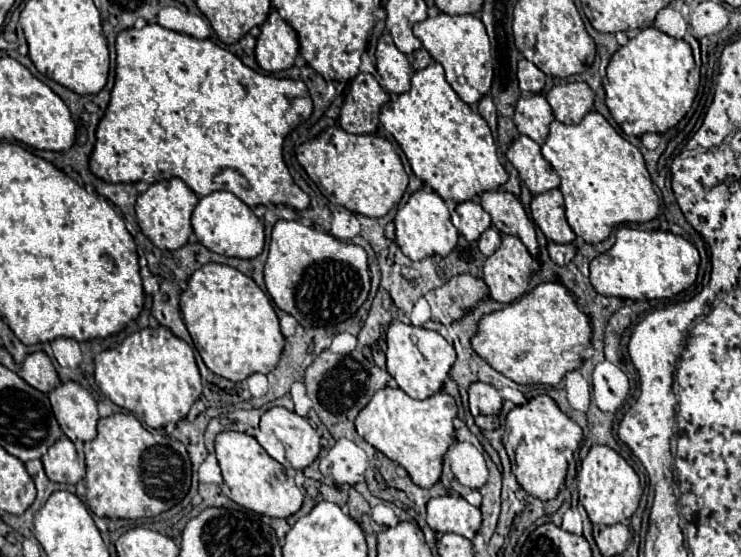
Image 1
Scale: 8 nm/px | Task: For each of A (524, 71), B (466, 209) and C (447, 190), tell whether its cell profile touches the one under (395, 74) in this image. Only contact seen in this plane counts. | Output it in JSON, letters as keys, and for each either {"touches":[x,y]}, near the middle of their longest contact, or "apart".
{"A":"apart","B":"apart","C":{"touches":[408,89]}}

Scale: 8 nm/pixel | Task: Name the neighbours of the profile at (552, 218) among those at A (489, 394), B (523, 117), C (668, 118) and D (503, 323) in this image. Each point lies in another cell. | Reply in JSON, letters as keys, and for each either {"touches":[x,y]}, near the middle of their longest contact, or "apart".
{"A":"apart","B":"apart","C":"apart","D":"apart"}

